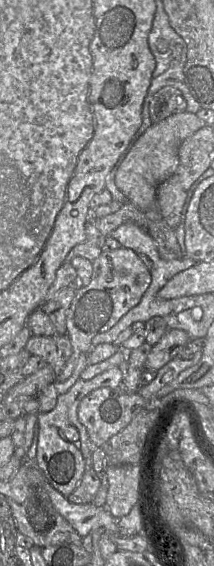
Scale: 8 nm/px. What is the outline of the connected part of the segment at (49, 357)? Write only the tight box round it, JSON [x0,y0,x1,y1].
[25,335,72,377]

